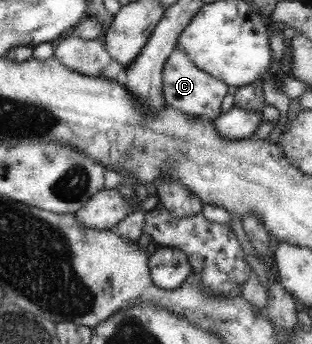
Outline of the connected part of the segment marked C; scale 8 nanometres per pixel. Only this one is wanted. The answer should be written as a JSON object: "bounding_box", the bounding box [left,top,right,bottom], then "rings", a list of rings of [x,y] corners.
{"bounding_box":[161,48,227,120],"rings":[[[174,48],[164,61],[161,75],[162,98],[166,105],[194,117],[211,120],[220,114],[220,102],[226,96],[227,84],[206,74],[204,70],[198,70],[198,67],[190,62],[188,54],[185,54],[184,50]]]}

